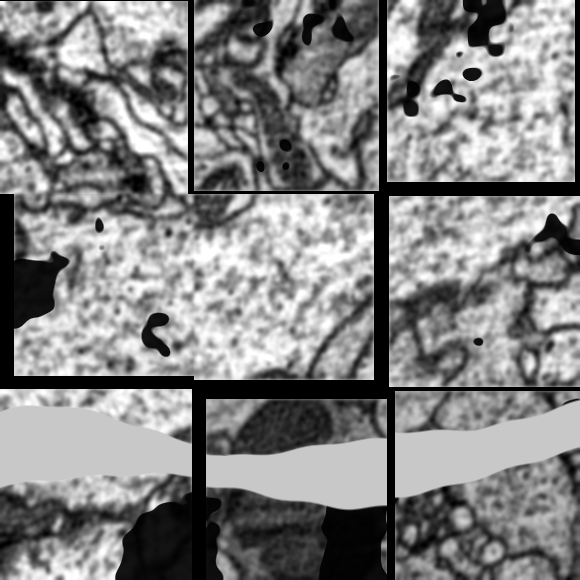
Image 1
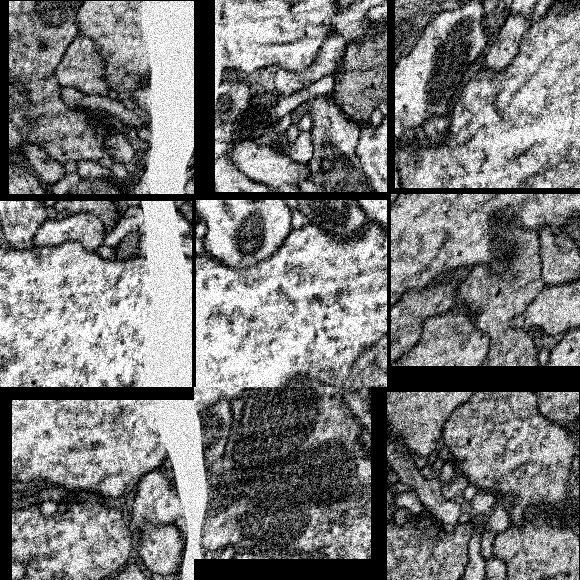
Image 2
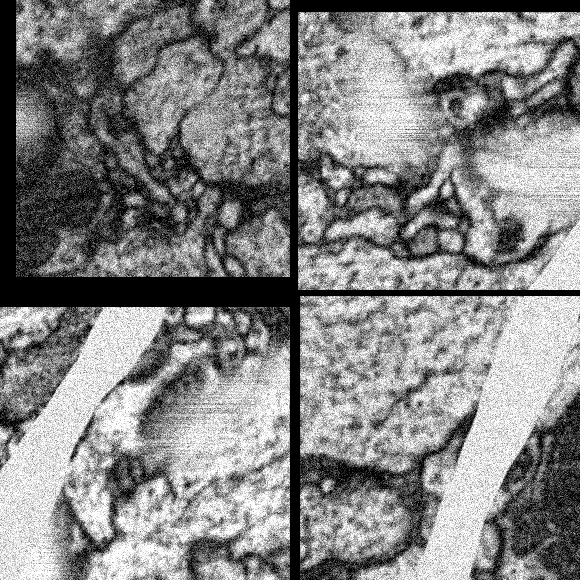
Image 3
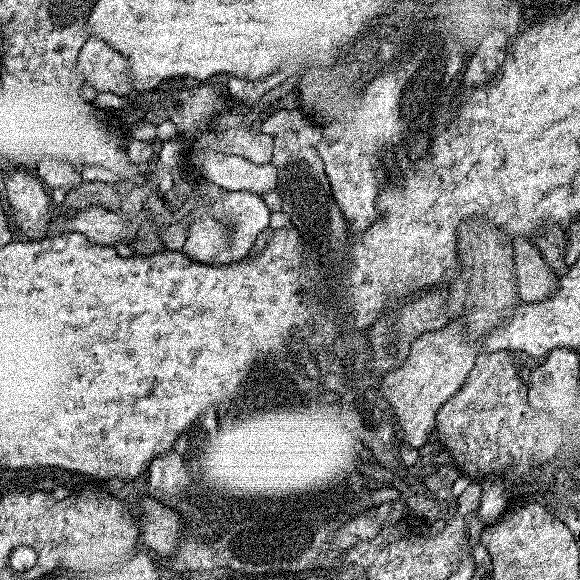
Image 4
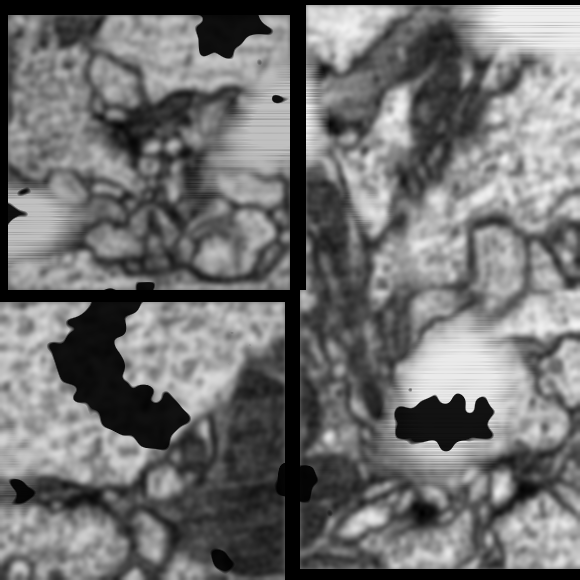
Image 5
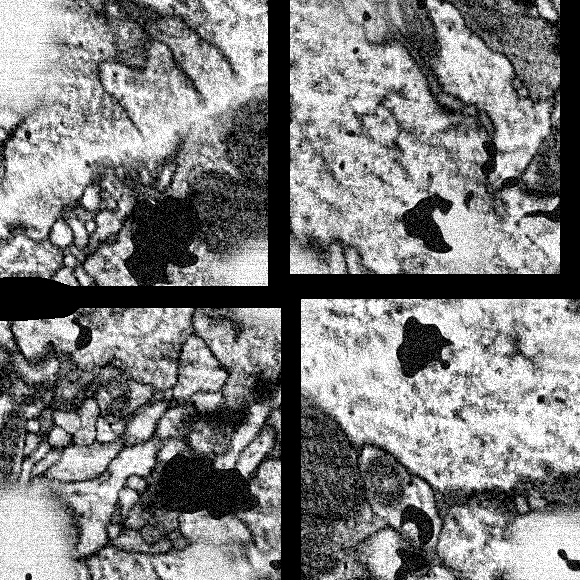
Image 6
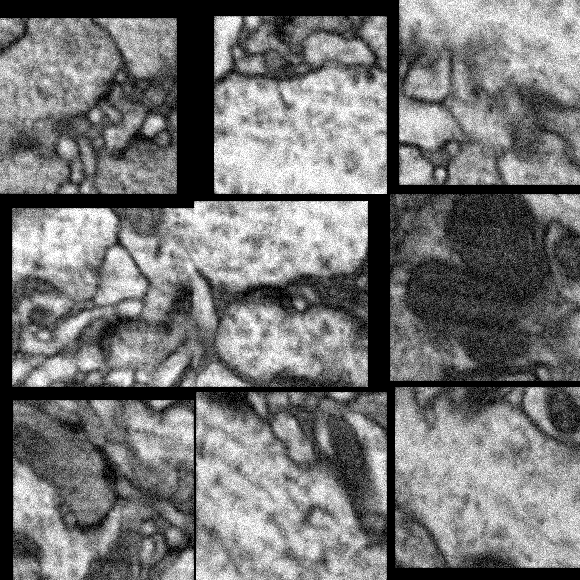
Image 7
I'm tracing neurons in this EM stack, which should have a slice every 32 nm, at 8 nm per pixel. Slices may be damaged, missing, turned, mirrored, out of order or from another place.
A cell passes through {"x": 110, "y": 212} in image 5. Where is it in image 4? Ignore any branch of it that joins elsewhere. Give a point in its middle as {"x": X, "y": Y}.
{"x": 88, "y": 194}

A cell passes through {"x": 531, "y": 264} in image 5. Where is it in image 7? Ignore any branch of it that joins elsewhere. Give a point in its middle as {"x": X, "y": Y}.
{"x": 428, "y": 81}

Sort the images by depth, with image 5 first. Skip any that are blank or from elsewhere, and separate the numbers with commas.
5, 4, 3, 2, 7, 6, 1

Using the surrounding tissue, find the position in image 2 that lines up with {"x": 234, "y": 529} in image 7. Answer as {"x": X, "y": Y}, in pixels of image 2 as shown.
{"x": 571, "y": 128}

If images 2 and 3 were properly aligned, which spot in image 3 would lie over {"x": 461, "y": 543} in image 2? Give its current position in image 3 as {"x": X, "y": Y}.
{"x": 194, "y": 243}

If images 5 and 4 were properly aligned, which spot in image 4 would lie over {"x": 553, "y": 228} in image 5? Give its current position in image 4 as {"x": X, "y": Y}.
{"x": 538, "y": 223}

